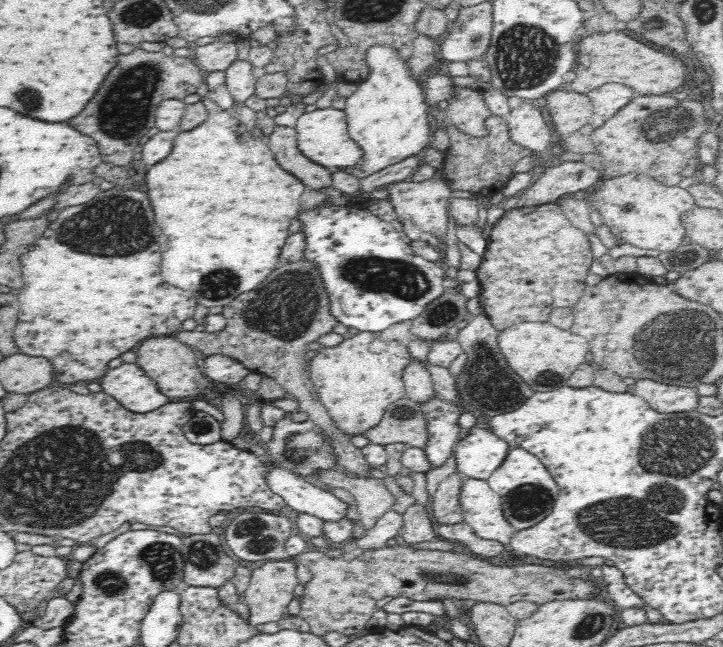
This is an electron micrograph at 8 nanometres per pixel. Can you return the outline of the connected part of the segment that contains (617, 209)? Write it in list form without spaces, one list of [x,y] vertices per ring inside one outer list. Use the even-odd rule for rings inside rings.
[[[629,172],[620,178],[604,176],[594,188],[591,200],[602,215],[603,224],[610,228],[610,232],[621,243],[667,253],[682,249],[682,238],[687,236],[682,216],[696,206],[694,197],[688,189],[682,190],[678,186],[668,186],[666,202],[664,184],[658,184],[656,179],[648,174],[635,172]]]

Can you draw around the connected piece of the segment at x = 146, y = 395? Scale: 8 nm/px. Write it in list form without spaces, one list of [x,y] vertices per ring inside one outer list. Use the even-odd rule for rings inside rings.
[[[136,364],[112,368],[102,378],[102,388],[105,394],[118,400],[125,409],[137,413],[150,412],[173,401],[160,394],[158,386]]]

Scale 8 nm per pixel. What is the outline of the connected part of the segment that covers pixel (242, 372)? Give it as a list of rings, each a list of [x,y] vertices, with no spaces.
[[[222,353],[206,356],[202,371],[210,378],[211,385],[215,387],[231,386],[251,373],[251,370],[246,368],[240,361]]]

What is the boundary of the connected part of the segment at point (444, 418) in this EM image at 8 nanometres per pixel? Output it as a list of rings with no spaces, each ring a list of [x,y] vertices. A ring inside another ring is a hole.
[[[435,398],[429,402],[420,403],[426,418],[428,440],[424,452],[431,464],[431,468],[442,466],[458,444],[458,418],[463,413],[462,408],[442,402]]]

